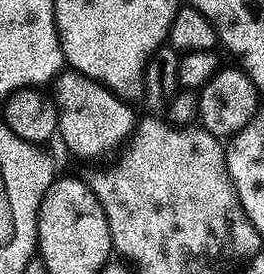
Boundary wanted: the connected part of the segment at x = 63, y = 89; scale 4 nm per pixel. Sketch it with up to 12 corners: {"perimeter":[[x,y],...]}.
{"perimeter":[[73,69],[53,80],[58,135],[98,159],[136,130],[129,102]]}

